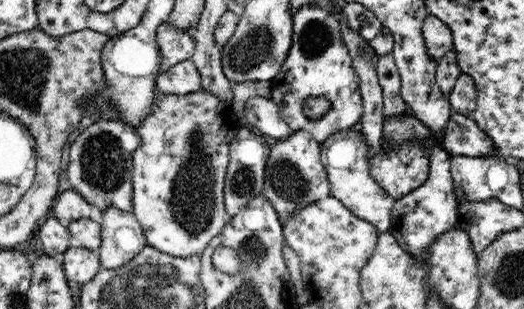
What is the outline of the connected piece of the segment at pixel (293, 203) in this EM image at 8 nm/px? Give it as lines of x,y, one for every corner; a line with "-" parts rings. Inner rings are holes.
307,131
291,132
285,140
271,146
265,170
263,195
271,201
282,226
293,212
310,206
330,196
328,175
321,163
321,143
316,142

